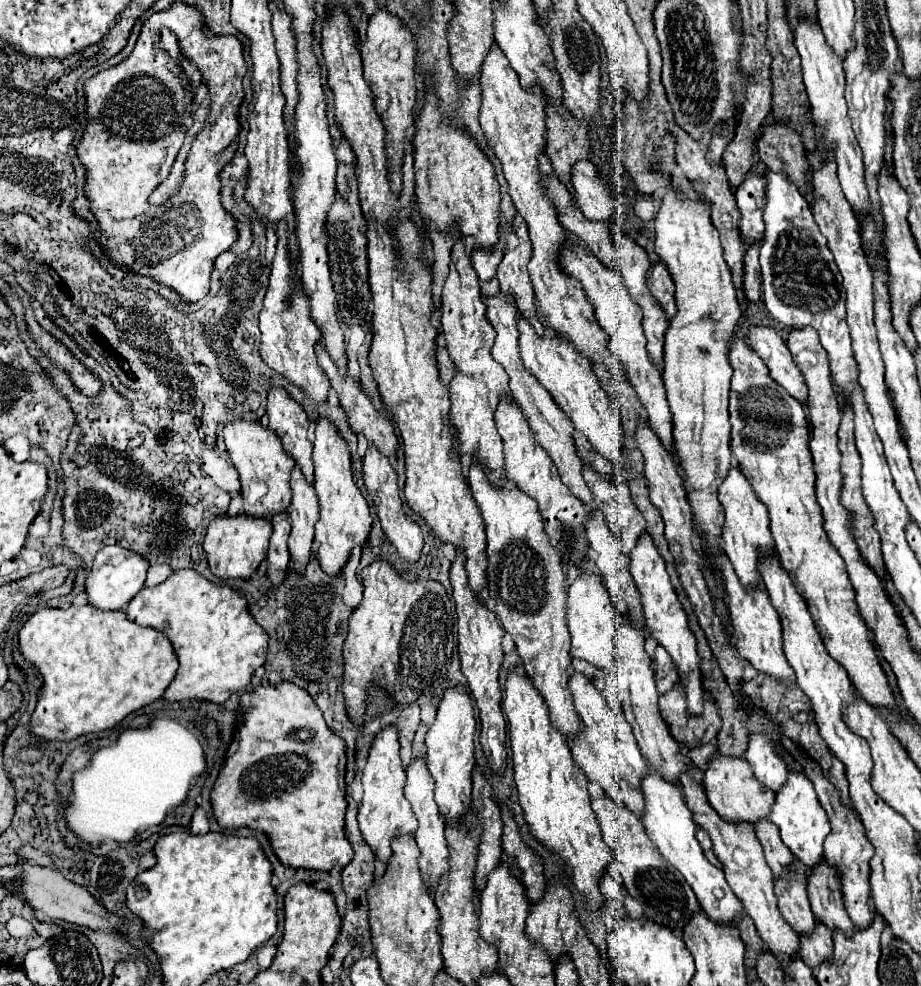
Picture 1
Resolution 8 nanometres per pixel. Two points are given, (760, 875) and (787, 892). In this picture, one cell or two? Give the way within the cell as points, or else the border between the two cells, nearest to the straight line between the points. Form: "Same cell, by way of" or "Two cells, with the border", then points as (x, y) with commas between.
Two cells, with the border (775, 879), (774, 892), (777, 896), (778, 908), (784, 920), (799, 936)

